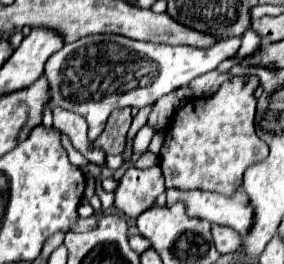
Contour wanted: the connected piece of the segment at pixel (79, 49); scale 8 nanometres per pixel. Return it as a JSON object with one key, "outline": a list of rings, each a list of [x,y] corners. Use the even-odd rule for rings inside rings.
{"outline":[[[87,35],[73,43],[65,43],[57,53],[45,63],[45,77],[49,79],[49,91],[53,93],[53,105],[65,107],[87,119],[89,141],[95,141],[105,129],[111,111],[121,107],[145,107],[155,103],[159,97],[189,85],[195,77],[213,71],[223,59],[229,59],[241,47],[241,37],[225,39],[207,49],[197,49],[189,45],[161,45],[125,39],[123,35]],[[71,93],[105,93],[101,99],[73,101]]]}

